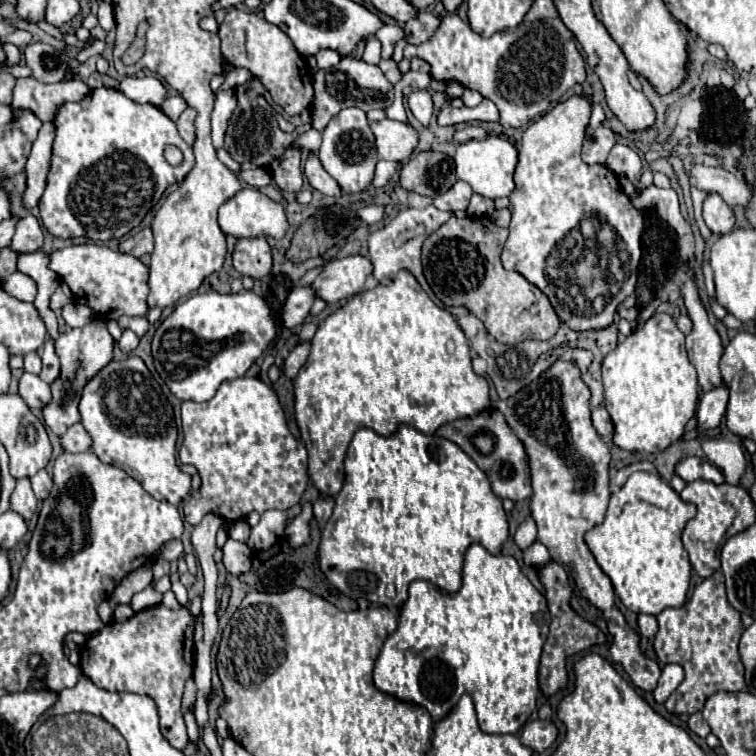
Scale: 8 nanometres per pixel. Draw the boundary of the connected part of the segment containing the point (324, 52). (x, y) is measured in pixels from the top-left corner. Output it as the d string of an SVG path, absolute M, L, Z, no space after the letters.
M321 49L321 51L315 55L315 59L317 59L317 65L319 65L321 69L327 69L327 67L333 67L335 63L339 63L341 55L339 55L337 51L333 51L333 49Z

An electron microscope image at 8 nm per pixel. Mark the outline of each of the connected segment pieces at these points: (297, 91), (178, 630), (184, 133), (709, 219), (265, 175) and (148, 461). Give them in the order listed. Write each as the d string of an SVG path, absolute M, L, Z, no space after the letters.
M231 7L225 15L225 21L219 25L219 37L225 61L249 69L251 75L263 83L263 87L271 93L271 99L283 107L287 115L297 115L311 107L313 87L307 61L301 61L301 55L293 47L291 39L279 27L267 23L255 13Z
M155 605L123 623L107 623L101 631L87 637L79 655L79 667L93 685L111 693L151 697L159 709L163 737L181 751L189 741L181 713L181 695L185 679L193 673L193 627L195 617L187 607L171 611L165 605Z
M187 107L183 113L181 113L181 117L177 119L177 129L179 129L179 133L181 133L181 137L189 143L189 145L193 145L195 143L195 117L197 117L197 111L195 109L191 109L191 107Z
M711 193L705 203L703 203L703 219L707 223L707 227L715 233L715 235L725 235L733 229L735 225L735 215L733 209L717 195Z
M265 168L244 170L239 175L240 179L248 185L262 188L272 182L271 175Z
M139 357L111 361L99 371L83 389L79 411L81 423L93 439L91 451L103 463L123 469L157 501L179 505L189 495L191 477L179 471L175 459L177 425L173 407Z

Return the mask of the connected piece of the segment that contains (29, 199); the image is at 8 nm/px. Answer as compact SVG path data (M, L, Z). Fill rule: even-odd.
M43 123L37 141L33 143L31 155L27 159L25 165L25 175L27 175L27 187L23 191L23 207L25 209L33 209L43 191L45 191L45 183L47 183L47 171L49 171L49 157L51 157L51 139L55 131L51 131L51 123Z

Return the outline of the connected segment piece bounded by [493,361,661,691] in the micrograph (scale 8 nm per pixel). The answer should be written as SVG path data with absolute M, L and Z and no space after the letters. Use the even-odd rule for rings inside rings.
M557 361L531 385L523 387L511 399L493 403L499 409L513 433L525 445L531 469L531 517L537 523L537 539L549 549L553 561L565 565L575 579L581 595L603 611L611 635L611 659L621 663L629 673L633 685L641 691L653 691L661 669L647 659L639 649L637 633L625 623L625 617L615 607L615 593L611 581L597 565L595 557L585 545L583 535L601 525L609 503L609 447L601 441L591 425L589 389L579 377L573 363Z

